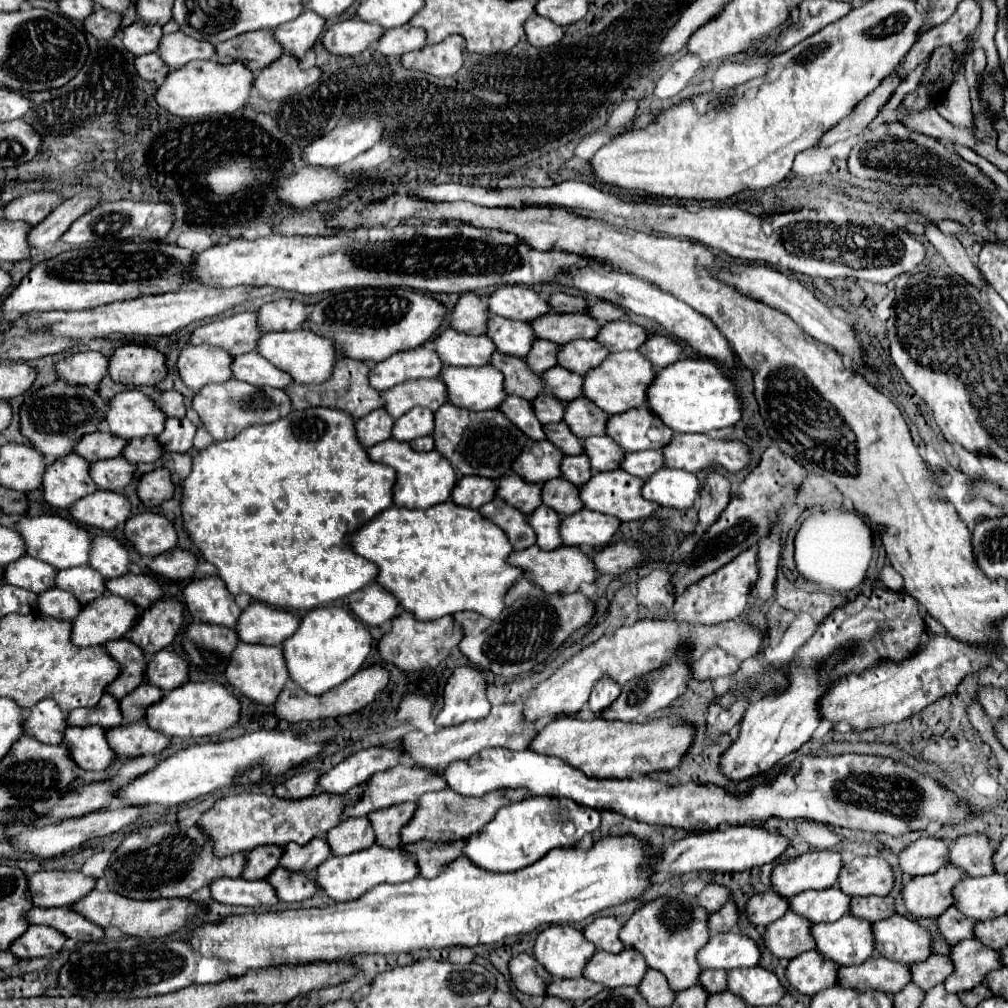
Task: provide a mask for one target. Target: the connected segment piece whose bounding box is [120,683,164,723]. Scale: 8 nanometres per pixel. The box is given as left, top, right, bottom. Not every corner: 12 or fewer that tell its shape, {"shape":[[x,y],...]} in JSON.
{"shape":[[150,683],[120,699],[128,723],[144,721],[146,709],[162,699]]}

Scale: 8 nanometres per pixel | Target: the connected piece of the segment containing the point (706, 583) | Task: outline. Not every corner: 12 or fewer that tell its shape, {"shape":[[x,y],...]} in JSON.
{"shape":[[752,549],[690,585],[674,621],[716,625],[748,609]]}

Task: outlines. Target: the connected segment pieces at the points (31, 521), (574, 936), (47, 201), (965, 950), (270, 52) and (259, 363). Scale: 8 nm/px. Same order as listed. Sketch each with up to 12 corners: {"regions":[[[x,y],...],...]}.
{"regions":[[[60,515],[24,517],[26,553],[58,569],[88,563],[92,533]],[[572,925],[546,927],[534,957],[560,979],[580,977],[596,947]],[[56,191],[26,193],[4,217],[38,225],[62,201]],[[966,939],[952,947],[946,991],[970,991],[1002,965],[1000,953]],[[248,31],[216,45],[220,63],[254,73],[282,57],[274,31]],[[258,351],[234,357],[236,379],[286,389],[294,379]]]}

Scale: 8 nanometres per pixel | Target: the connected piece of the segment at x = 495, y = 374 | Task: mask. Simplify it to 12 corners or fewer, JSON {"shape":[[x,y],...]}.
{"shape":[[444,367],[456,407],[496,409],[508,397],[496,367]]}

